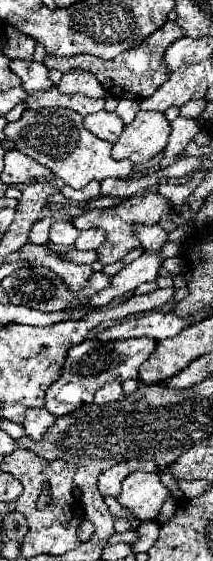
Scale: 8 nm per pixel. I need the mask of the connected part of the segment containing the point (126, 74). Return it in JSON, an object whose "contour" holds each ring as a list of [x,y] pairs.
{"contour":[[[166,22],[162,28],[158,28],[154,34],[150,34],[146,40],[142,40],[138,46],[118,54],[116,58],[112,60],[102,60],[102,58],[96,58],[96,56],[90,56],[90,54],[78,54],[78,56],[68,56],[68,58],[62,58],[62,56],[46,56],[44,58],[44,64],[48,68],[56,68],[60,72],[68,72],[70,68],[82,68],[82,70],[88,70],[96,76],[96,80],[104,86],[104,90],[114,96],[114,98],[130,98],[130,100],[144,100],[148,96],[152,96],[166,80],[168,80],[168,70],[164,68],[164,52],[166,48],[182,38],[182,30],[178,28],[176,22]]]}

